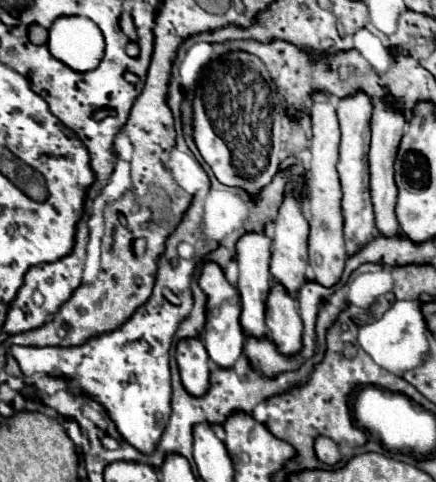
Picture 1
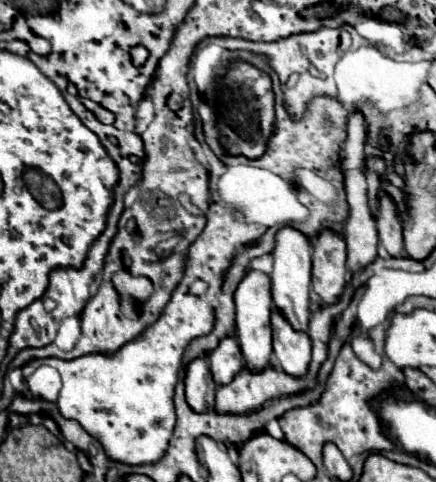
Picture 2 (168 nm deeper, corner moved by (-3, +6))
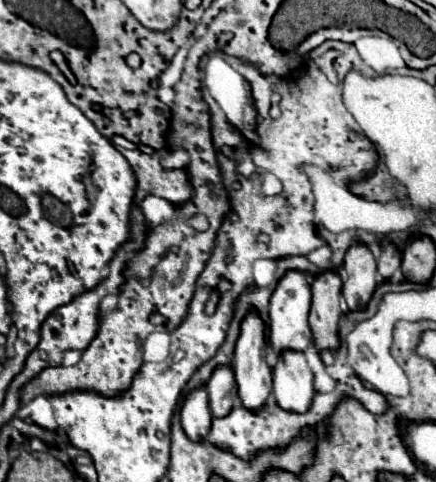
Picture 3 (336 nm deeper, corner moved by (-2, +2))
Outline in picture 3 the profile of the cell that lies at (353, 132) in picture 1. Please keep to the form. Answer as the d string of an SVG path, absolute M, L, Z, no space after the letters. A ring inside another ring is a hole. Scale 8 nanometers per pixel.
M367 245L349 247L343 271L345 271L343 297L347 301L349 311L359 311L367 307L367 301L377 289L377 267L369 247Z

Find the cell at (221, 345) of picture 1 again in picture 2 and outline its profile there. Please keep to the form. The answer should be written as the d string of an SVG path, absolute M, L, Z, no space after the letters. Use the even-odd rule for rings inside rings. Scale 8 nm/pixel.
M234 335L220 339L218 347L208 353L208 361L216 385L230 383L232 377L244 367L244 357L240 353L238 339Z

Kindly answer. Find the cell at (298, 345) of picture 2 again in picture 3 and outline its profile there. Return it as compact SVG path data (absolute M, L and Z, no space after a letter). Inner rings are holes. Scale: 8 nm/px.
M285 351L273 369L273 395L281 409L293 413L309 411L315 389L313 371L309 369L305 355L299 351Z

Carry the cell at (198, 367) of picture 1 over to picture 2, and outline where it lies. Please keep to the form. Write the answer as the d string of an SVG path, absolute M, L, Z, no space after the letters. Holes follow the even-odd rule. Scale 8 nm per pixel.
M196 357L186 367L186 401L196 409L198 413L208 411L214 407L214 395L216 395L216 383L212 379L210 367L206 357Z

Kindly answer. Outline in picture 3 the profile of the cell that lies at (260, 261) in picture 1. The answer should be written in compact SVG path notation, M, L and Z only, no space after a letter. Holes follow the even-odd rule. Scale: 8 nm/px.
M249 313L245 319L243 319L243 325L241 325L241 335L239 335L239 341L237 341L237 347L235 347L235 363L233 363L233 373L235 373L235 381L237 381L237 393L239 393L239 399L241 399L241 405L245 409L249 409L251 413L257 413L269 393L271 393L271 369L265 361L265 325L263 321L257 317L257 313Z

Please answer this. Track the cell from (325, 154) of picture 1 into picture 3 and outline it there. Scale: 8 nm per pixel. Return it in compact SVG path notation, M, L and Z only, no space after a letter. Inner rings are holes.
M325 271L325 273L317 275L311 285L311 293L313 293L313 303L311 303L311 313L309 313L309 327L313 333L313 347L317 353L321 353L325 349L335 351L341 345L341 339L337 333L337 325L341 319L341 307L339 307L341 279L339 279L339 275L335 271Z

